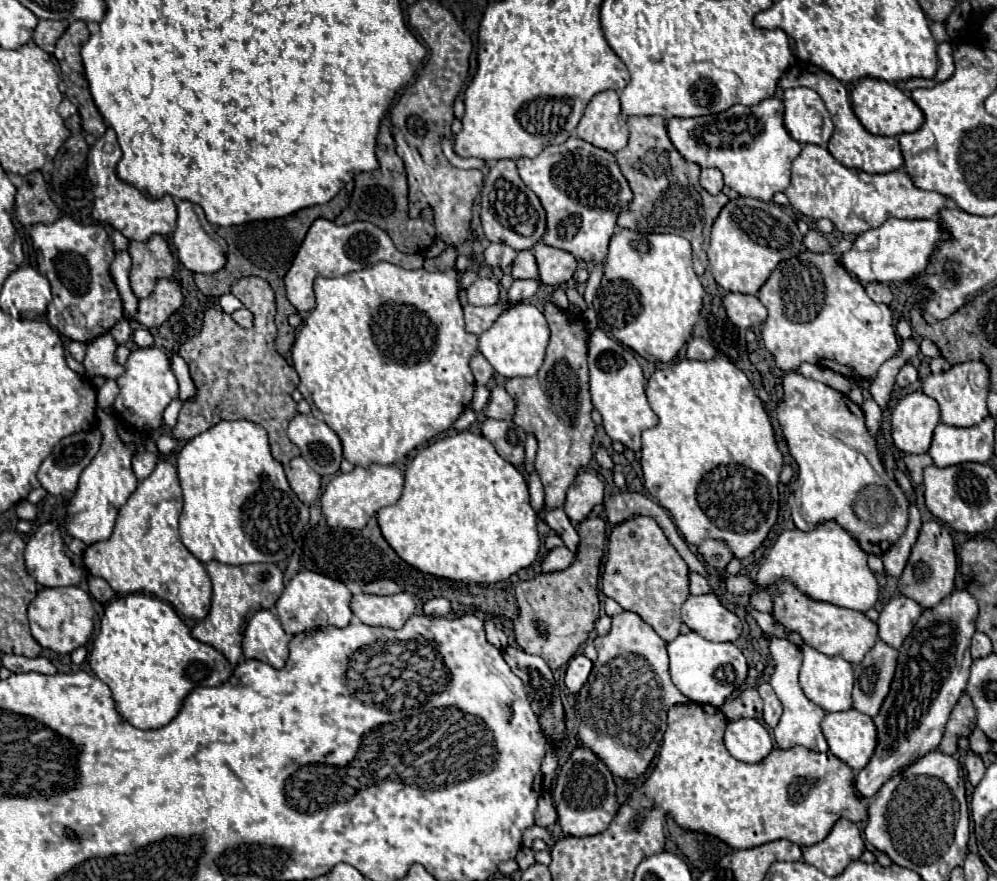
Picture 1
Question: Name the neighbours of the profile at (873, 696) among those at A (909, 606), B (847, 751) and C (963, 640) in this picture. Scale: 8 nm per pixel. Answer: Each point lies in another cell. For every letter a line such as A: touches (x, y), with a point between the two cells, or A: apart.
A: touches (888, 643)
B: touches (862, 712)
C: touches (890, 684)

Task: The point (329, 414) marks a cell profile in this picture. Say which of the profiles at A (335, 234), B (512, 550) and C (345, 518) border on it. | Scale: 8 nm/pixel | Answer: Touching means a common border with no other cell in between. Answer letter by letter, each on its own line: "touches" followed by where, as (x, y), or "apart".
A: touches (353, 271)
B: touches (431, 441)
C: touches (375, 463)

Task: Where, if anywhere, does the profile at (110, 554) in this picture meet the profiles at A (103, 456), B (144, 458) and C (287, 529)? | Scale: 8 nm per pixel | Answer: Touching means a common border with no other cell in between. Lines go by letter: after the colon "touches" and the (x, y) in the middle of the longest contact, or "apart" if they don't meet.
A: touches (116, 517)
B: touches (151, 473)
C: touches (180, 516)

